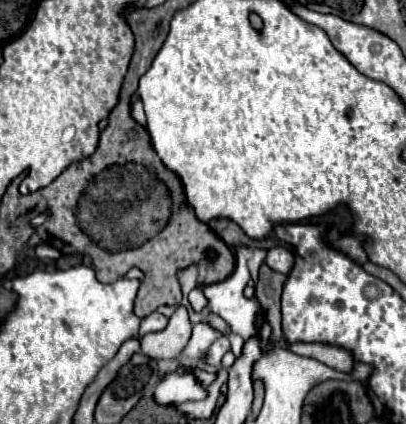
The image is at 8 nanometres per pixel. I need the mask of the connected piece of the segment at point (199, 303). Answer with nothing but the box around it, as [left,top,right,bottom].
[189,286,207,310]

